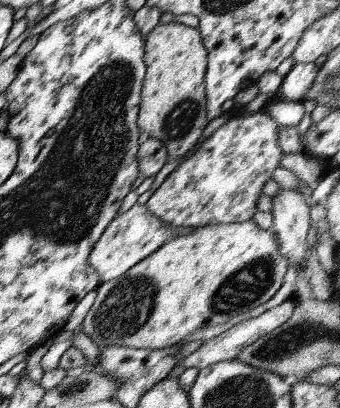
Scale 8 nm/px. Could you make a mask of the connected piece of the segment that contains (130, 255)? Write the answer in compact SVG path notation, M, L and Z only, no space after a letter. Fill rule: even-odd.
M135 203L128 211L115 216L114 220L105 228L98 242L89 256L89 263L100 276L100 282L118 278L128 272L135 264L150 256L158 250L166 241L176 237L189 235L193 228L170 227L154 216L145 205Z

